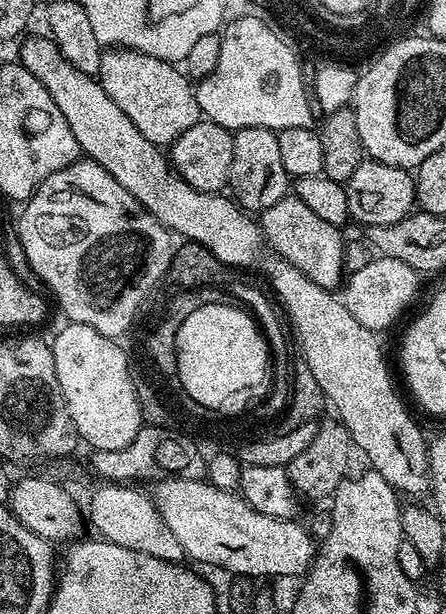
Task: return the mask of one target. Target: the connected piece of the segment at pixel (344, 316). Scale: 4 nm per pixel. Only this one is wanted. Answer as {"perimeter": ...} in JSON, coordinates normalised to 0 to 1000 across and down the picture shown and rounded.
{"perimeter":[[[101,57],[65,59],[47,67],[38,96],[94,135],[99,147],[117,153],[117,166],[135,173],[135,186],[143,186],[143,199],[161,210],[182,252],[233,270],[305,329],[323,334],[383,379],[401,378],[410,393],[475,407],[493,427],[527,440],[590,436],[614,461],[628,502],[632,493],[630,507],[650,513],[650,528],[686,585],[684,604],[717,622],[724,647],[749,656],[756,682],[780,700],[791,728],[821,741],[830,754],[823,757],[879,790],[886,801],[913,801],[919,808],[962,803],[960,717],[946,712],[935,687],[901,660],[874,621],[874,606],[848,562],[850,549],[827,534],[807,531],[742,471],[709,466],[709,459],[664,440],[664,433],[608,414],[585,370],[572,360],[567,365],[563,353],[513,318],[451,313],[413,296],[365,243],[332,231],[332,225],[305,212],[296,192],[242,160],[211,124],[182,119],[143,94],[121,64]]]}

